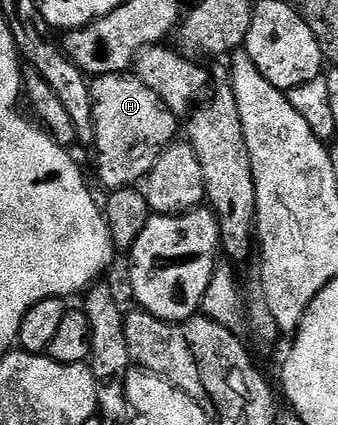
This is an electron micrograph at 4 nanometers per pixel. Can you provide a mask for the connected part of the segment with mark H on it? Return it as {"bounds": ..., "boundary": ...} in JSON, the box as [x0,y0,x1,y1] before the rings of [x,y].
{"bounds":[91,73,177,191],"boundary":[[[128,73],[102,75],[91,82],[91,87],[96,173],[108,191],[139,186],[162,151],[177,140],[177,114],[164,108],[146,83]]]}

